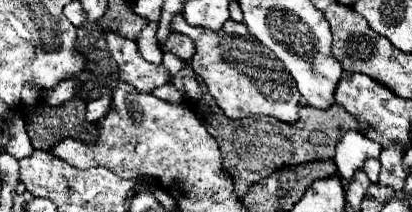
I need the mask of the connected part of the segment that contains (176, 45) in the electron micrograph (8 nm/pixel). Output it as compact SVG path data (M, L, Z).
M170 33L168 41L160 45L162 51L172 51L178 57L182 57L184 61L190 61L194 55L194 41L182 33Z

